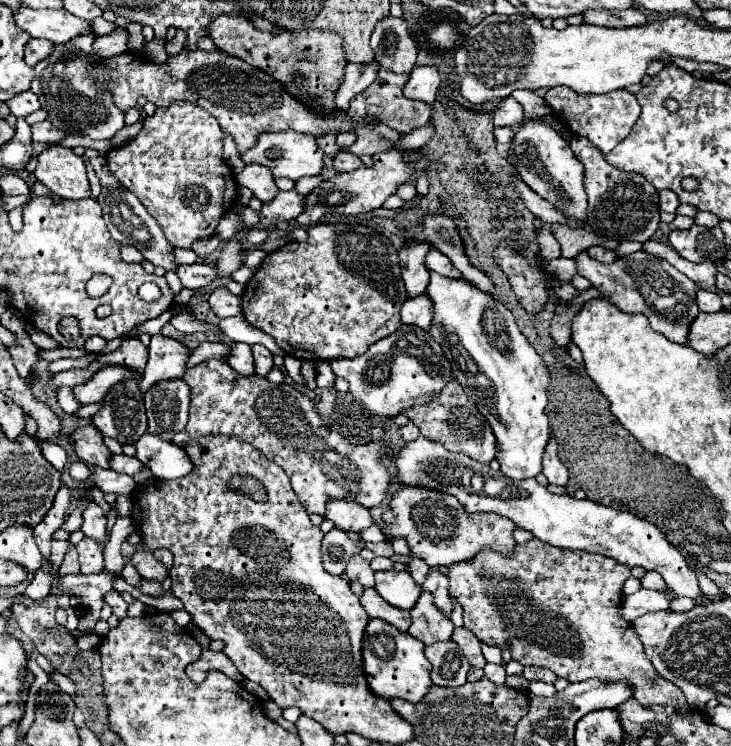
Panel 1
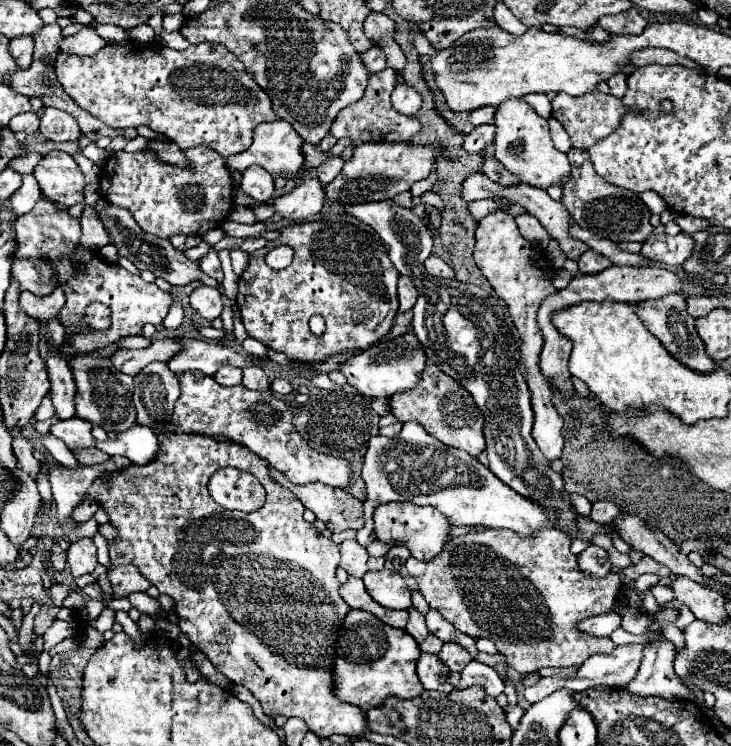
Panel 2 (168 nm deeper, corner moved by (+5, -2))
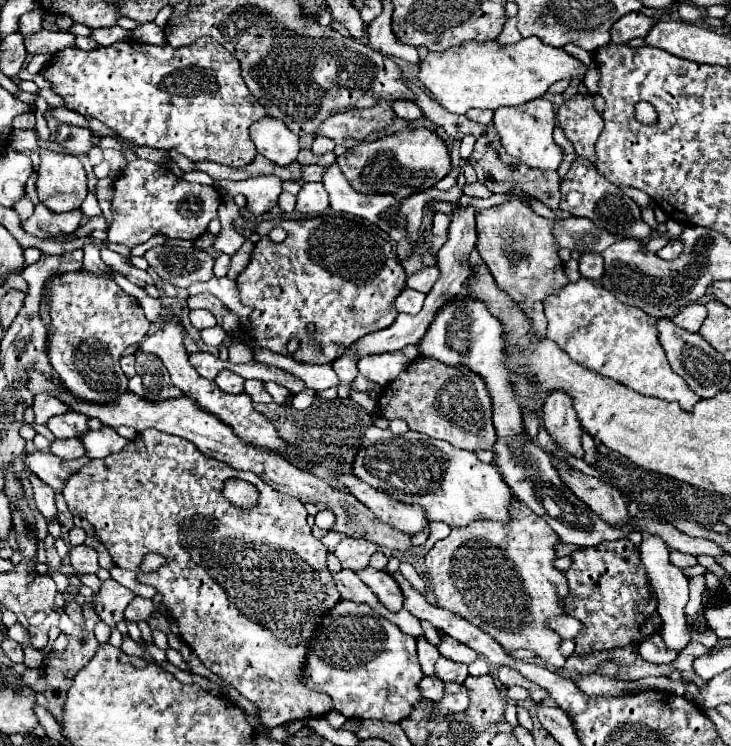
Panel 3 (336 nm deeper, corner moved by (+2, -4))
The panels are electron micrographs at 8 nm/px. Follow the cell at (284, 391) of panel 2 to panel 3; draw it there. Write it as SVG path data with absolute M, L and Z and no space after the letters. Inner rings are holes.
M303 390L303 392L299 392L299 394L295 394L293 398L291 398L291 406L293 408L299 408L299 410L303 410L303 408L307 408L307 406L311 406L311 402L315 400L315 392L313 390Z

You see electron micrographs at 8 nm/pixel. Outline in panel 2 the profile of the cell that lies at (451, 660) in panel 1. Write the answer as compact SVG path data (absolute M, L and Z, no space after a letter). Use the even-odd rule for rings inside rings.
M422 654L418 660L418 676L424 686L424 690L438 690L448 694L452 690L452 684L448 682L448 670L438 662L438 656L434 654Z

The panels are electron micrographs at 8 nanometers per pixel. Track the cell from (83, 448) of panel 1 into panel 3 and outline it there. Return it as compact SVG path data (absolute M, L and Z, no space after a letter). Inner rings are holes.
M69 410L67 414L59 414L59 416L53 416L47 424L47 428L61 440L67 440L67 438L79 438L83 436L83 432L89 430L87 426L89 418L87 416L81 416L81 412L73 412Z

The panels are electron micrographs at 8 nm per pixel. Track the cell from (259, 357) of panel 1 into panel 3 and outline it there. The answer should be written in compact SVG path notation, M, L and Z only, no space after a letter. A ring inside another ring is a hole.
M245 380L245 394L249 394L253 398L253 402L271 402L273 400L261 380Z

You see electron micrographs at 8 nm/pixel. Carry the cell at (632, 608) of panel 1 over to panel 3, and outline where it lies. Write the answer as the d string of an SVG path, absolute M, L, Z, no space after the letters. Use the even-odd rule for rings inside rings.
M557 616L549 620L549 628L553 628L561 638L575 638L583 630L583 624L573 616Z

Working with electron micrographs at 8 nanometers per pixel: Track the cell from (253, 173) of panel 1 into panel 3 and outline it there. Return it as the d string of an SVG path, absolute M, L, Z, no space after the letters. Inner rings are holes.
M255 176L243 182L213 182L213 184L227 198L243 194L247 198L247 208L253 214L269 212L277 204L281 194L281 180L275 176Z

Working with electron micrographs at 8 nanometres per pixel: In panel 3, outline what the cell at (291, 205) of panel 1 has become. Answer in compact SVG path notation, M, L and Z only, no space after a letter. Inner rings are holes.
M305 182L301 192L297 194L295 210L303 216L321 216L329 210L327 192L323 188L323 182Z

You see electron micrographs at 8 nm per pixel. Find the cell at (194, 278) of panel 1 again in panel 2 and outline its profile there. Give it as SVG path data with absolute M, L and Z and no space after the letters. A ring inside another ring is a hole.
M208 252L202 260L200 260L200 266L202 270L212 276L214 280L218 280L218 284L224 280L224 272L222 272L222 266L220 266L220 258L216 252Z

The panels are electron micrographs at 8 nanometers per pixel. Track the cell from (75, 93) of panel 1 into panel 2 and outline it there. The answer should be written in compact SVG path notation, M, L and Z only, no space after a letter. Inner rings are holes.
M46 24L38 30L38 34L32 34L36 48L34 48L34 60L44 60L44 54L50 54L52 60L60 54L58 50L58 42L62 40L60 34L60 26L58 24Z

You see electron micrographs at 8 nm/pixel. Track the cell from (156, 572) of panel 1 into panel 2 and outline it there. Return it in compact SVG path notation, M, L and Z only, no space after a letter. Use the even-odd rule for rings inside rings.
M114 566L108 572L108 580L112 584L114 598L126 598L132 592L146 592L146 588L150 588L146 578L142 578L134 566Z

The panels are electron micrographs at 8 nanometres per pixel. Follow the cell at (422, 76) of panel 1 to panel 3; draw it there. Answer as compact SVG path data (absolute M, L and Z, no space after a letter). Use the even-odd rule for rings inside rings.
M395 100L391 106L393 106L393 110L395 110L395 114L399 118L405 118L409 122L417 120L421 116L421 110L419 110L419 106L413 100Z

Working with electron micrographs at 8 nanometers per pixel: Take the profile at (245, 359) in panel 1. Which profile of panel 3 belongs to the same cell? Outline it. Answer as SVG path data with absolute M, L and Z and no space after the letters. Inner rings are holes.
M221 370L215 378L215 384L223 390L223 392L231 392L231 394L239 394L243 392L243 378L231 370Z

